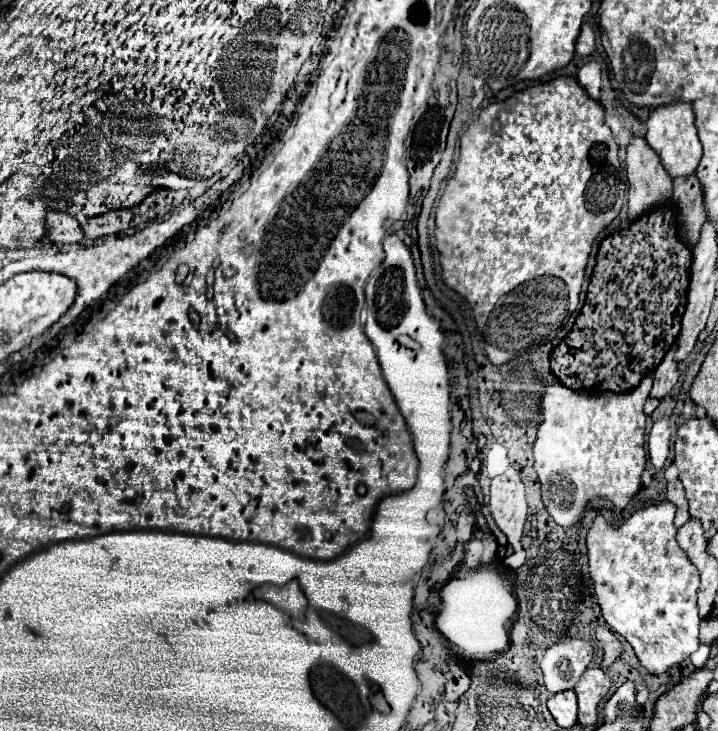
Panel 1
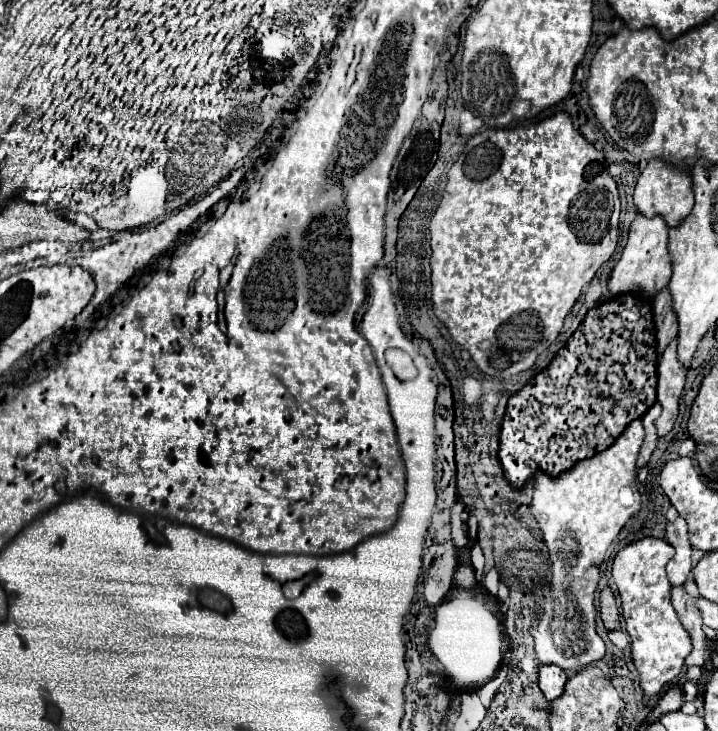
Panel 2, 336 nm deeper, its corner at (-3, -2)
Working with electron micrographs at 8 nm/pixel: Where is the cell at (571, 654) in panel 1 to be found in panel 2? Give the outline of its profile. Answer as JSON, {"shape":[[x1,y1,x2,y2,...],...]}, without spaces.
{"shape":[[626,427,610,449,574,463,574,467,562,471,562,475,552,477,540,469,536,471,532,515,538,521,554,565,552,589,530,629,540,663,554,663,564,671,576,671,602,659,606,653,604,641,594,631,594,591,610,543,641,508,636,462,642,439,644,427]]}

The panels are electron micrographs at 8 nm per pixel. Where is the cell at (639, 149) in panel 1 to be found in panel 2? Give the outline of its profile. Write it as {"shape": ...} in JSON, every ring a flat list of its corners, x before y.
{"shape":[[638,213,630,225,628,243,622,251,622,257,610,275,610,281,608,281,610,295,622,295,622,293,634,291,646,299,654,299,656,293,670,281,672,267,670,267,670,253,666,251,666,243,668,243,666,221,658,215,646,217]]}

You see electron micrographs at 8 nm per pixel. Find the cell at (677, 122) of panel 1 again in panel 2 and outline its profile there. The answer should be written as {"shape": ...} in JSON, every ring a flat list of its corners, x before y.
{"shape":[[650,159,650,163,642,169,636,189,634,189,634,203,640,213,652,217,662,215,670,227,678,225,694,207,694,191,692,191,692,173,686,175,684,171,674,171,670,163,658,163,658,159]]}

